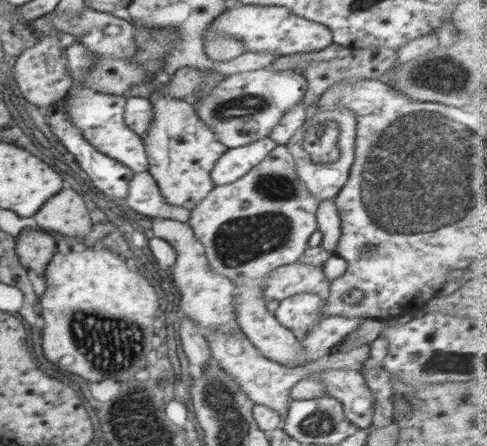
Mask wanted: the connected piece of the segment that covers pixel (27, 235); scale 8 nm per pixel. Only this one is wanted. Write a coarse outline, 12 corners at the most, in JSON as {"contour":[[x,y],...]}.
{"contour":[[26,227],[15,251],[26,270],[44,275],[56,250],[46,230]]}

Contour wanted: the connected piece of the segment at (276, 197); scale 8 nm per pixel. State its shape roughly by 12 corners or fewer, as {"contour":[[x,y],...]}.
{"contour":[[277,145],[216,185],[188,224],[236,286],[257,352],[292,368],[304,347],[266,309],[265,278],[318,229],[318,197]]}

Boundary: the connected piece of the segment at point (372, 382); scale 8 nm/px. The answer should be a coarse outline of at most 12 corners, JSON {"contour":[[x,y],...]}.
{"contour":[[386,338],[371,342],[361,368],[375,394],[371,428],[394,422],[392,374],[382,364]]}

